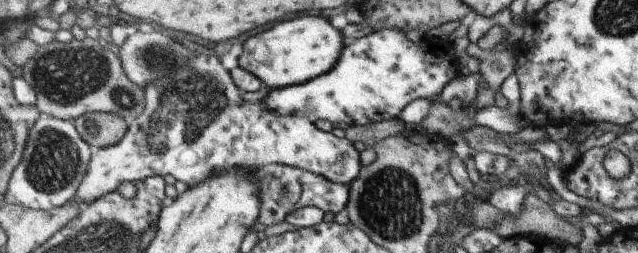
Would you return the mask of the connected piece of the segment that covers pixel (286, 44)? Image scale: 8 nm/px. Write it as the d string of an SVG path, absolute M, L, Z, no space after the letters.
M298 16L294 20L278 22L274 28L252 36L246 42L246 50L239 65L258 76L270 89L299 85L330 72L341 59L342 48L347 40L342 31L332 26L326 18Z

